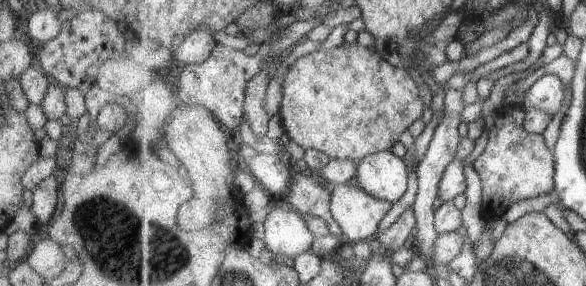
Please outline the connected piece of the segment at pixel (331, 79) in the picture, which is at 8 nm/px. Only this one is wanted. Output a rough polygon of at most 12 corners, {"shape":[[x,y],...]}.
{"shape":[[375,47],[320,49],[283,77],[284,132],[360,163],[425,102]]}

